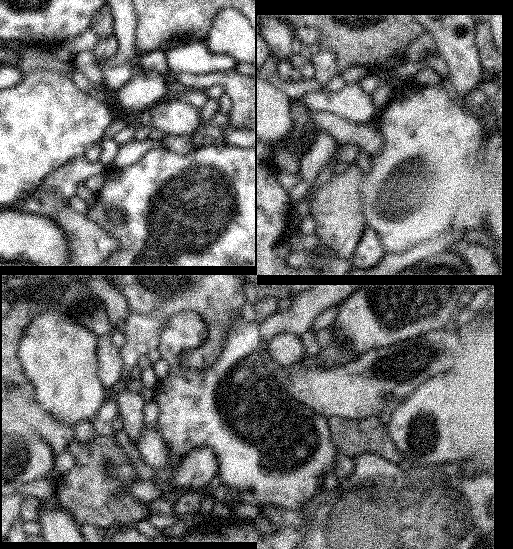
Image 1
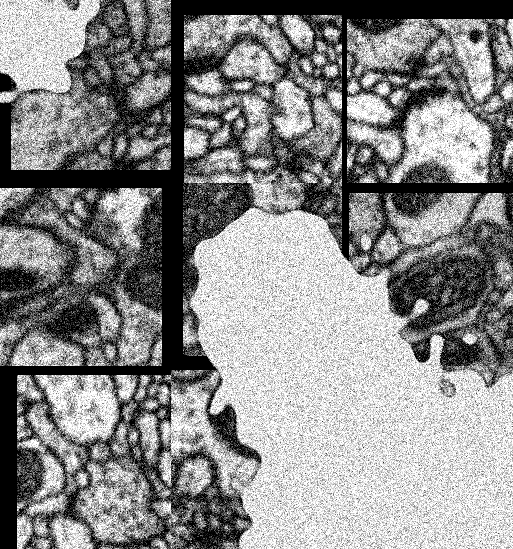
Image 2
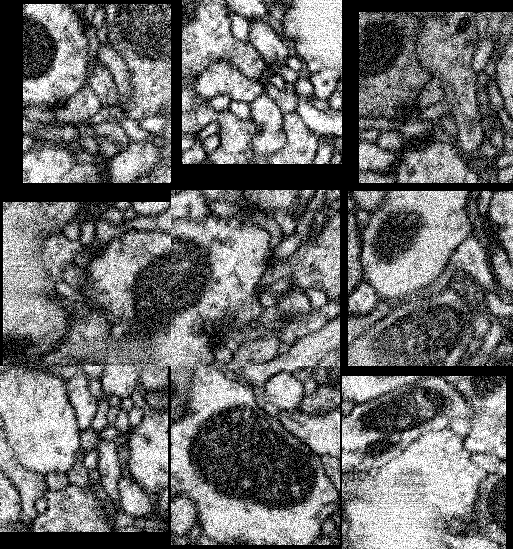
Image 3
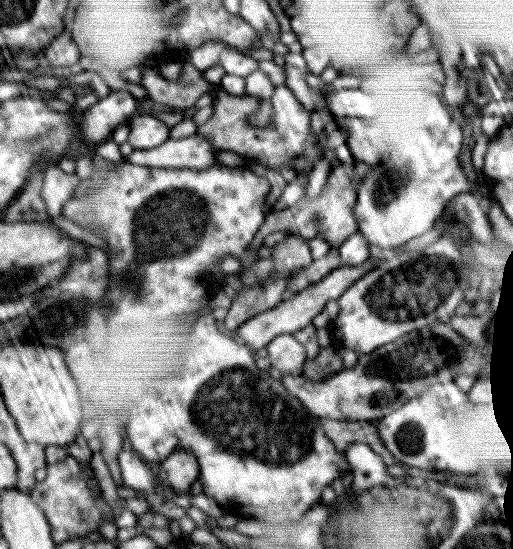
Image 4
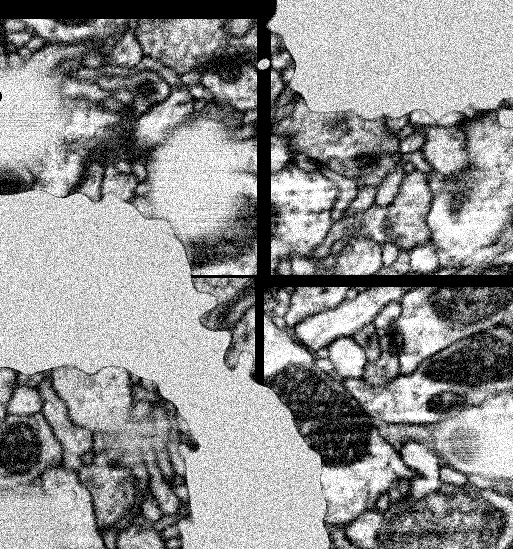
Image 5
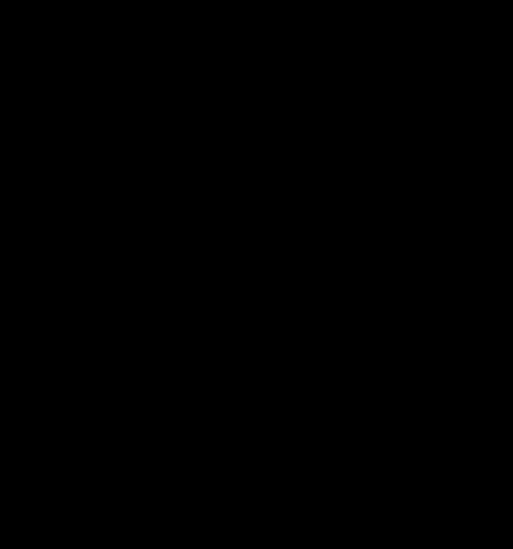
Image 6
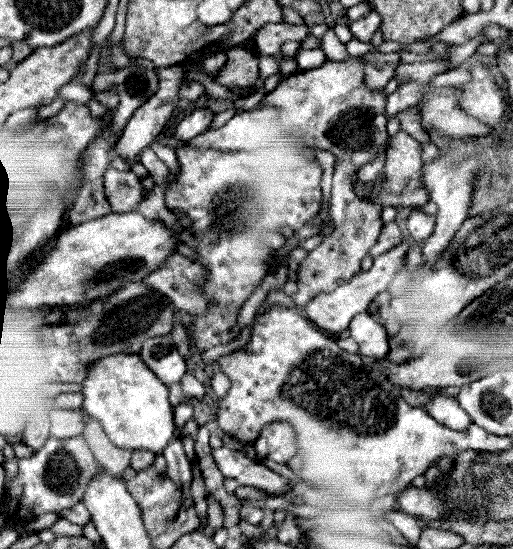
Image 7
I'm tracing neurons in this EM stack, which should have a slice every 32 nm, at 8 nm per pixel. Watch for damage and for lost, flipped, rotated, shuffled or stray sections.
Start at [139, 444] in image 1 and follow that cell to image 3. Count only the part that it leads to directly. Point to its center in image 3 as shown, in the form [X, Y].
[133, 502]

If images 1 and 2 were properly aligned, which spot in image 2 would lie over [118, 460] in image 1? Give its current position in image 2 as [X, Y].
[133, 477]

